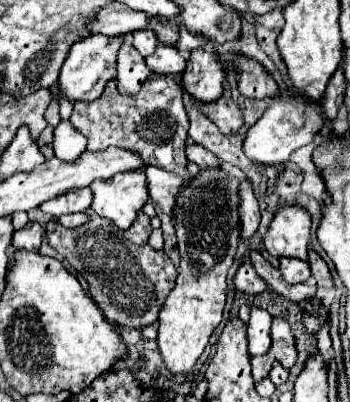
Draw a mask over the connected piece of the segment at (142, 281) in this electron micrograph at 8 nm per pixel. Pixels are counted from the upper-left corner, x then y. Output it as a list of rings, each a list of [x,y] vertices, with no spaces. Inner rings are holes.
[[[90,208],[86,210],[86,214],[88,214],[88,222],[82,226],[76,226],[76,228],[64,228],[58,220],[50,220],[46,224],[48,244],[58,254],[62,254],[64,260],[68,260],[70,266],[90,284],[90,296],[94,298],[94,302],[98,304],[98,308],[106,314],[106,318],[110,322],[124,324],[130,328],[140,328],[140,326],[148,326],[148,324],[156,322],[158,310],[162,308],[162,302],[166,300],[166,296],[174,288],[176,266],[162,250],[156,252],[148,246],[148,236],[152,232],[150,218],[140,210],[138,218],[130,226],[130,230],[122,232],[122,230],[114,230],[114,222],[106,222],[106,218],[94,214]]]

